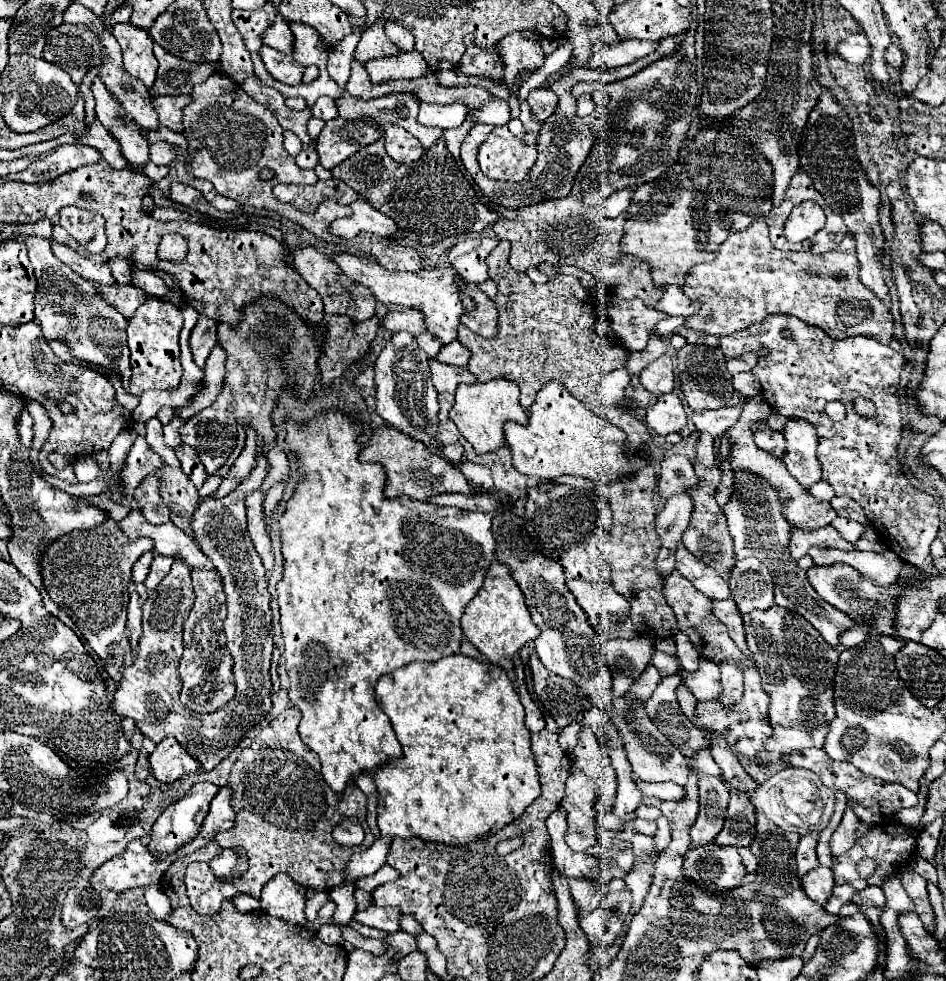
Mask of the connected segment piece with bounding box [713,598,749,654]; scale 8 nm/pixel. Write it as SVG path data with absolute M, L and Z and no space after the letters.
M729 598L725 602L713 602L713 614L727 626L729 636L733 638L733 642L739 646L739 650L743 654L749 654L747 642L745 642L745 628L743 628L743 618L741 612L737 610L737 604Z

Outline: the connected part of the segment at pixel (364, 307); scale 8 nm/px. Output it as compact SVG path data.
M301 246L295 248L293 252L293 262L297 272L319 292L319 296L325 302L325 312L327 314L345 314L349 318L353 318L355 322L367 320L375 314L375 298L373 294L363 288L361 284L355 284L353 280L349 280L325 254L321 254L317 248L313 246Z

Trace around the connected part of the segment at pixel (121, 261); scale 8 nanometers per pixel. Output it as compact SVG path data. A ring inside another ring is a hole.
M115 256L111 258L109 262L109 268L113 272L113 278L119 282L119 284L131 284L131 262L125 260L123 256Z

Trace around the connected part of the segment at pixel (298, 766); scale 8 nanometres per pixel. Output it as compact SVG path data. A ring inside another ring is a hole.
M295 706L281 712L267 724L249 748L241 752L229 774L229 788L233 790L231 802L237 812L235 826L229 832L215 836L221 848L239 844L247 852L249 868L233 880L215 876L207 862L193 862L185 872L185 886L191 906L201 916L217 914L223 898L237 894L251 894L259 898L261 888L279 872L289 874L297 884L313 890L333 890L345 882L345 868L355 852L367 850L375 836L365 824L365 844L341 848L333 842L331 830L347 816L357 816L365 822L367 800L363 792L351 782L341 794L335 794L321 774L319 756L299 738L301 710Z

